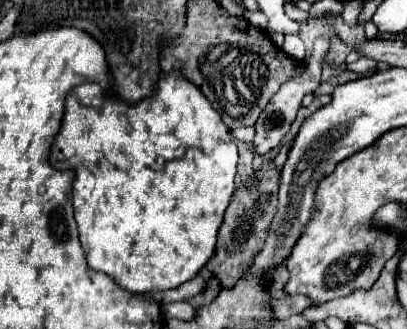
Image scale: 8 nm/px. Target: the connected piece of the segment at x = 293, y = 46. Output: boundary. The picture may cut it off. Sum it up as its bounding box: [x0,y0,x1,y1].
[282,34,305,60]

